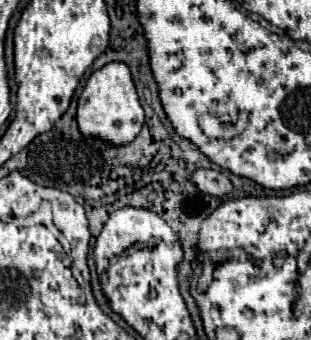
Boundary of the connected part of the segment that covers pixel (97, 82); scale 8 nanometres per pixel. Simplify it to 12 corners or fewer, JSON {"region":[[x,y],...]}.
{"region":[[126,64],[88,78],[76,122],[84,136],[124,146],[144,124]]}

